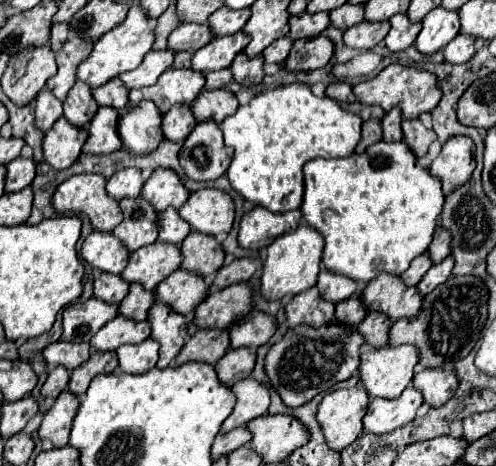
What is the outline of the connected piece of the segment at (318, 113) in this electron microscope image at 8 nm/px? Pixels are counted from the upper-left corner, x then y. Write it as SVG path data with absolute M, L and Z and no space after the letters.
M305 84L279 86L251 98L247 106L239 106L235 114L219 124L225 146L233 148L233 160L229 164L227 176L231 186L255 206L263 206L269 212L287 212L301 206L303 196L303 164L313 158L345 158L353 154L361 138L361 118L357 114L345 112L331 98L317 98Z

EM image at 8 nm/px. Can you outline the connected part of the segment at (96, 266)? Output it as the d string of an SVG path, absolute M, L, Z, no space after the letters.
M91 232L81 246L81 258L95 272L121 274L127 266L129 252L111 232Z

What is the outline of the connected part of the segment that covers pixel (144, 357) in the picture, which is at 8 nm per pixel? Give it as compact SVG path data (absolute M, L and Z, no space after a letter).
M147 338L141 344L129 344L117 348L119 358L119 370L127 374L145 374L157 364L157 352L159 344L151 338Z

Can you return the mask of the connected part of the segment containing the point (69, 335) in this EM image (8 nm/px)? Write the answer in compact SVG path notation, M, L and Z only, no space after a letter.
M99 298L71 304L63 310L63 340L89 342L99 328L117 316L117 304L107 304Z

